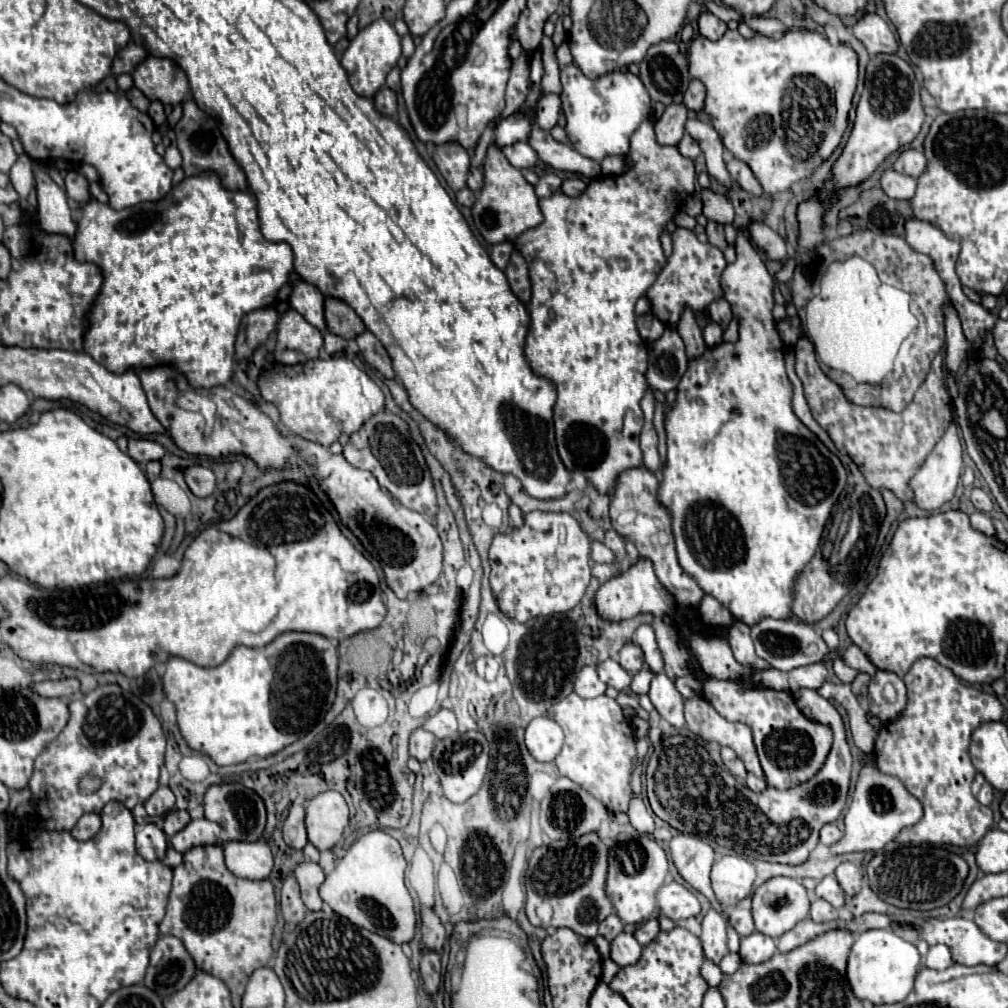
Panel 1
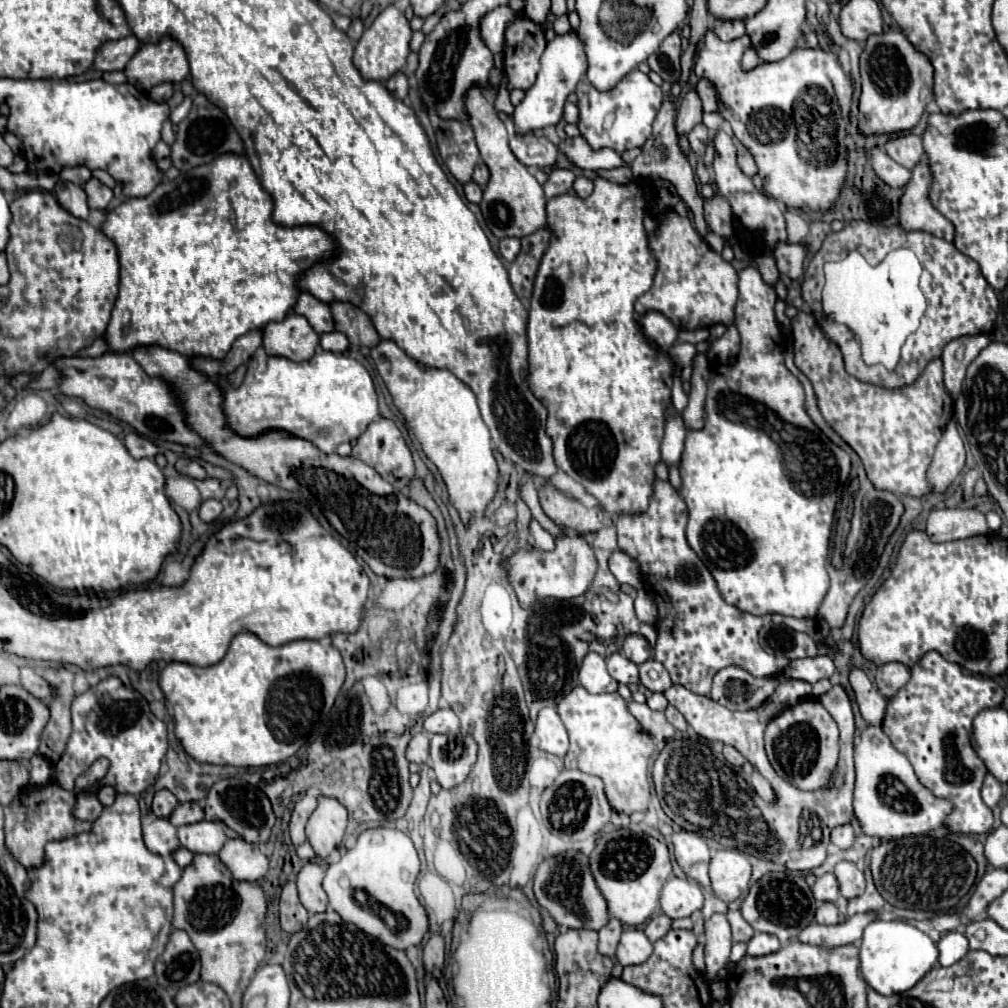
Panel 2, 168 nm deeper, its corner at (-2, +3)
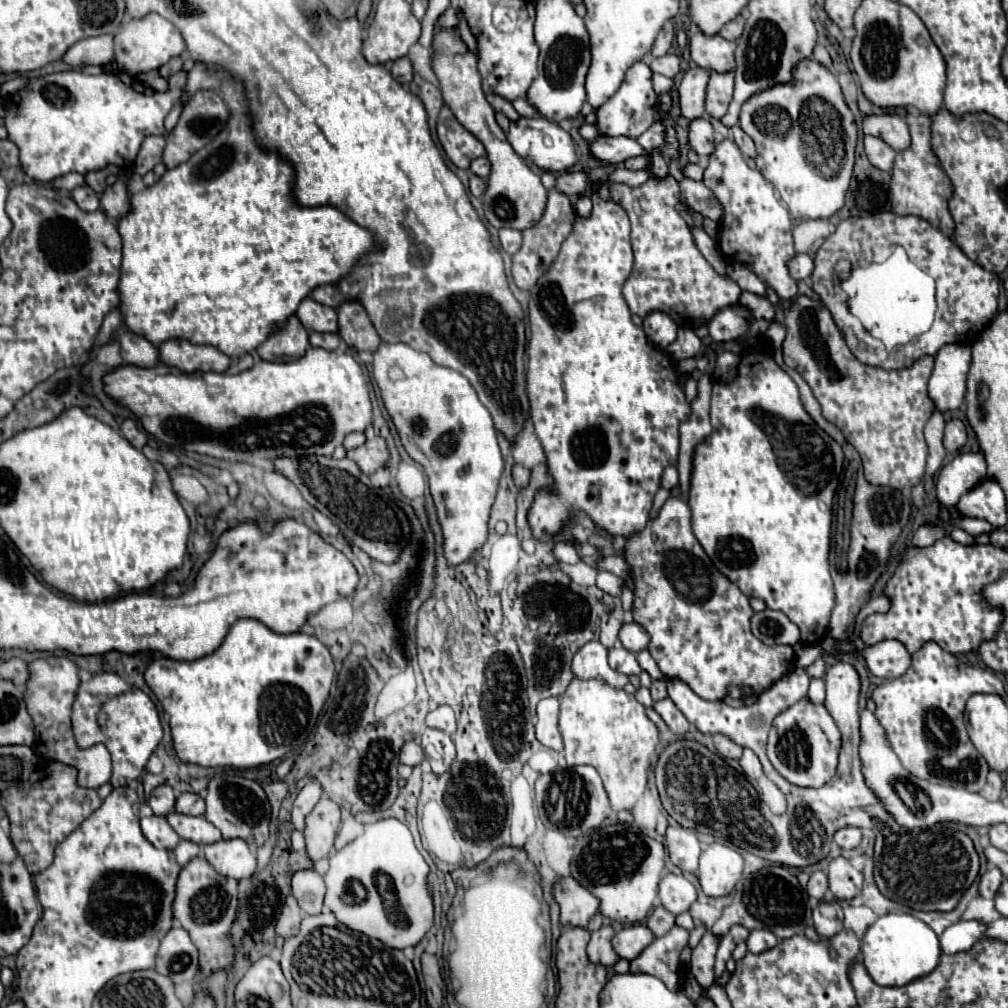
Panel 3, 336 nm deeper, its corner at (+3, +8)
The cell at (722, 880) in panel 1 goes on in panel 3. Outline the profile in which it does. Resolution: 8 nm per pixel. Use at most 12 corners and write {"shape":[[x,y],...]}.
{"shape":[[709,844],[697,878],[707,896],[727,896],[739,882],[743,858]]}

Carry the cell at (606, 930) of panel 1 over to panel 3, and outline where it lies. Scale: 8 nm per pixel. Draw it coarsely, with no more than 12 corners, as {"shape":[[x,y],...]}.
{"shape":[[613,928],[591,932],[589,960],[611,968],[619,956],[611,948]]}

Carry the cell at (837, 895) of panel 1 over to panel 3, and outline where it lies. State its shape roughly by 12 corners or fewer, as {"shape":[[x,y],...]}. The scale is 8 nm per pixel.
{"shape":[[813,872],[807,894],[823,900],[829,890],[827,874]]}

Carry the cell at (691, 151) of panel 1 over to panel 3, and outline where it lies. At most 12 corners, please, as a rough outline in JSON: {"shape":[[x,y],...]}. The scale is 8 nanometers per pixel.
{"shape":[[707,118],[691,120],[689,146],[699,156],[713,152]]}

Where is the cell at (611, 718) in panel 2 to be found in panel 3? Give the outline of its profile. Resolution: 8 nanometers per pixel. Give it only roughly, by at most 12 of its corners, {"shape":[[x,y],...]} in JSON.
{"shape":[[621,688],[559,696],[569,766],[599,770],[611,808],[645,792],[659,740]]}

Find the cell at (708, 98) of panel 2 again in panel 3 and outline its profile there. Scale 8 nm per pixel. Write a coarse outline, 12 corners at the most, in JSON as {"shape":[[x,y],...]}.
{"shape":[[735,72],[709,76],[705,108],[721,118],[733,98]]}

